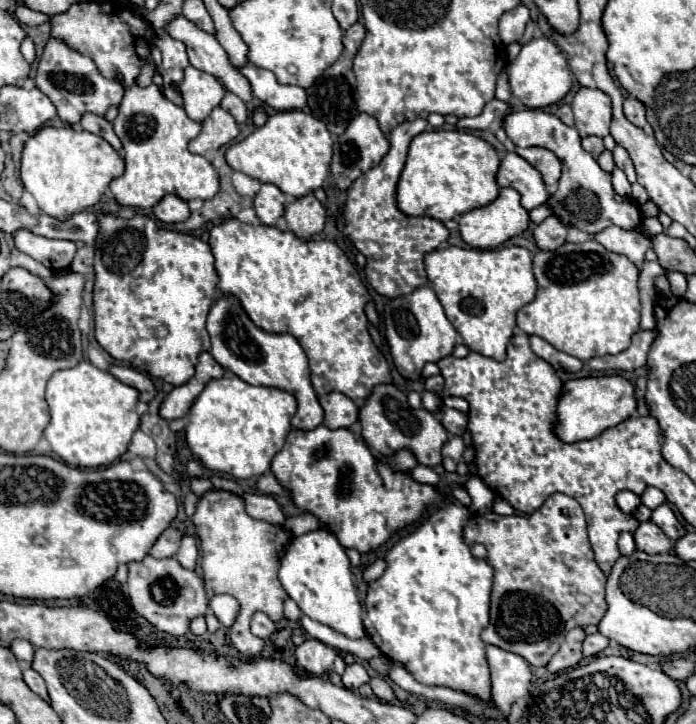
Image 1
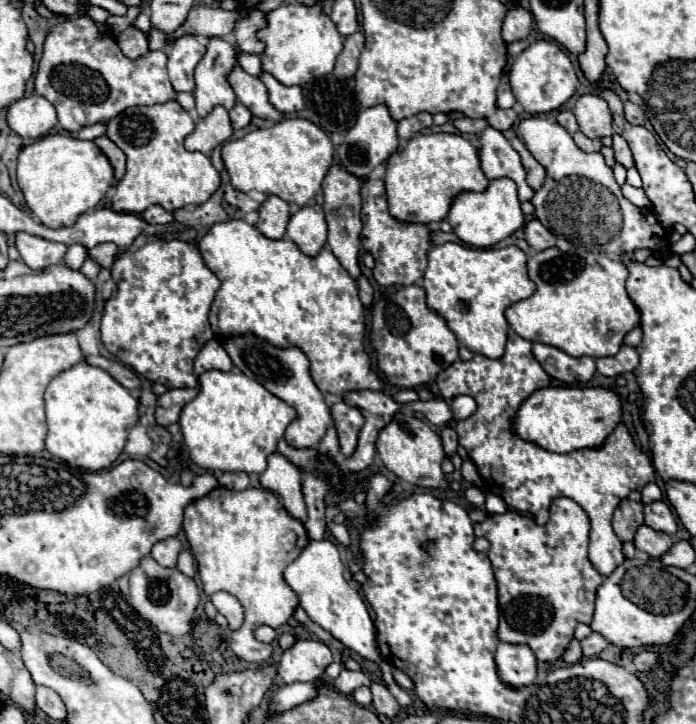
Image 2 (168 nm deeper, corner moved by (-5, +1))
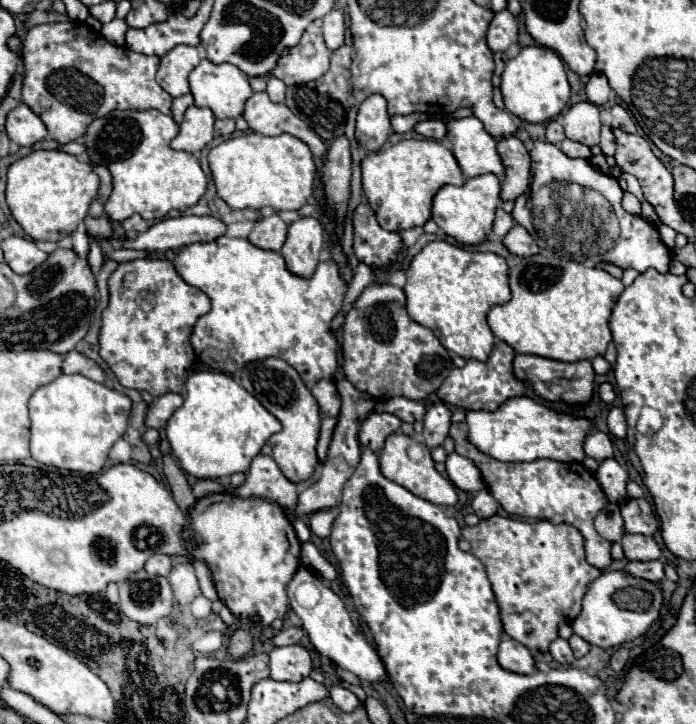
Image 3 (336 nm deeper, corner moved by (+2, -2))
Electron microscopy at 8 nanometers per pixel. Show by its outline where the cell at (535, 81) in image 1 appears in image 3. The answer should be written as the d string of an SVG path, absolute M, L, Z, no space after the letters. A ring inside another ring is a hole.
M525 46L515 58L505 64L501 76L501 92L507 110L527 122L553 120L561 114L571 98L571 86L561 58L553 50L543 46Z

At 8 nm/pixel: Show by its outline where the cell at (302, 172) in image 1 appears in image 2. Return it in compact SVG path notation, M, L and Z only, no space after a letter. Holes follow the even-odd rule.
M284 119L270 129L254 129L242 139L224 143L222 161L236 191L248 193L256 189L304 207L322 189L322 179L334 161L334 145L314 123L306 119Z

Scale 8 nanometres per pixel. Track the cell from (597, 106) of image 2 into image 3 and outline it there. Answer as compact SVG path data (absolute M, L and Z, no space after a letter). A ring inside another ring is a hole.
M579 102L573 104L565 114L563 114L563 128L565 136L569 140L587 144L589 148L599 144L599 132L601 132L601 118L599 118L599 108L591 102Z

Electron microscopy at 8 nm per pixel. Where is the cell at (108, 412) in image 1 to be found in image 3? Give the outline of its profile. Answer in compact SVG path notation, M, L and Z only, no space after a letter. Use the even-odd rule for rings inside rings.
M61 374L57 380L41 386L29 400L31 416L31 456L63 470L97 474L111 446L125 434L131 412L131 400L83 374Z

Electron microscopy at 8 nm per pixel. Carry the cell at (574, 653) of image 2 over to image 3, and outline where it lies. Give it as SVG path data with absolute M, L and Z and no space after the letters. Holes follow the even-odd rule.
M557 638L551 648L549 648L551 656L559 662L559 664L573 664L575 662L575 656L573 656L573 650L569 646L569 642L565 638Z

